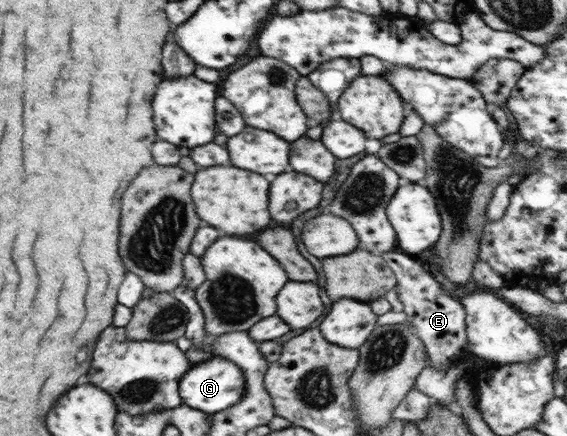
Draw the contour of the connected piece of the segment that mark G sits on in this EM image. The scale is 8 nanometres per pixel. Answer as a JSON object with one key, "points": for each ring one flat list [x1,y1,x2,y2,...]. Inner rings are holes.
{"points":[[213,356,209,360,201,361,197,367,189,369,180,380,180,396,184,398,184,405,192,409,199,409,207,415,225,412,246,395,246,377,237,364,224,357]]}

